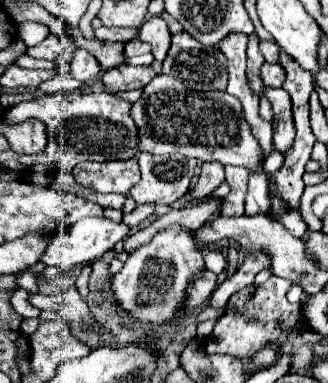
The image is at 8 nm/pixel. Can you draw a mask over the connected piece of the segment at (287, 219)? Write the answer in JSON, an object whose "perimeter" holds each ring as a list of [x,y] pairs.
{"perimeter":[[[273,198],[273,208],[277,210],[279,214],[279,222],[295,236],[295,238],[305,238],[309,232],[307,232],[307,224],[303,222],[301,214],[299,212],[285,212],[281,208],[281,200],[279,198]]]}

